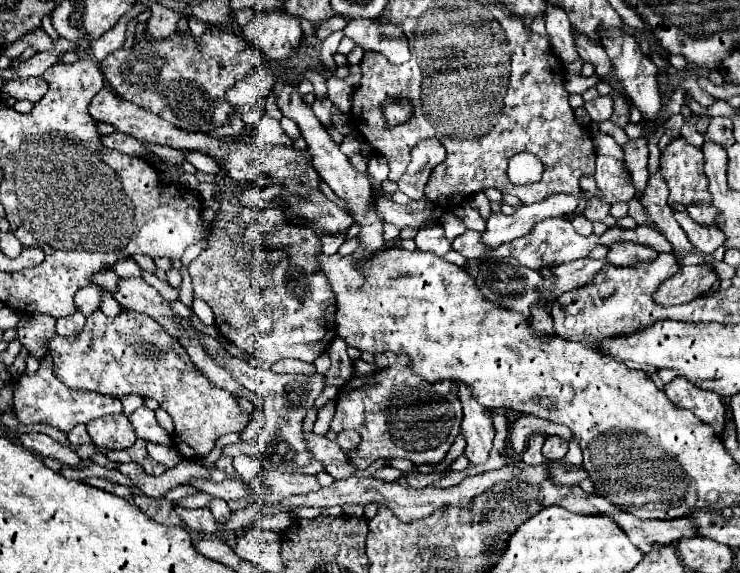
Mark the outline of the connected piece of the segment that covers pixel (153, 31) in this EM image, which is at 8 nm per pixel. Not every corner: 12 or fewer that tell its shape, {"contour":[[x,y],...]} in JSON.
{"contour":[[162,4],[150,8],[146,22],[148,40],[176,34],[180,16]]}

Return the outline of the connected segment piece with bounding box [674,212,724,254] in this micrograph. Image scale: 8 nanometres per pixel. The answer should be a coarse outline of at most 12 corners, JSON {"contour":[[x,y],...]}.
{"contour":[[674,212],[690,244],[712,254],[724,244],[716,226],[698,224],[688,212]]}

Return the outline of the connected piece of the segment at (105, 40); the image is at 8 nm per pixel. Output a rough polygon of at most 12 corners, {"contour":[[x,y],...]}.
{"contour":[[135,3],[104,36],[89,43],[99,63],[122,47],[128,20],[147,9]]}

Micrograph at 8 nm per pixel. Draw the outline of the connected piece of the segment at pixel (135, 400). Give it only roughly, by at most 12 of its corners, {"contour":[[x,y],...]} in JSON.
{"contour":[[124,396],[124,414],[130,416],[144,402],[142,396]]}

